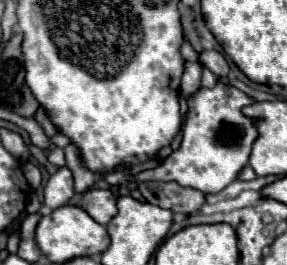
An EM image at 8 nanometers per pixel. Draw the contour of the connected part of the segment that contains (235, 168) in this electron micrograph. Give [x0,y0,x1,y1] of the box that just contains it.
[136,81,258,193]

